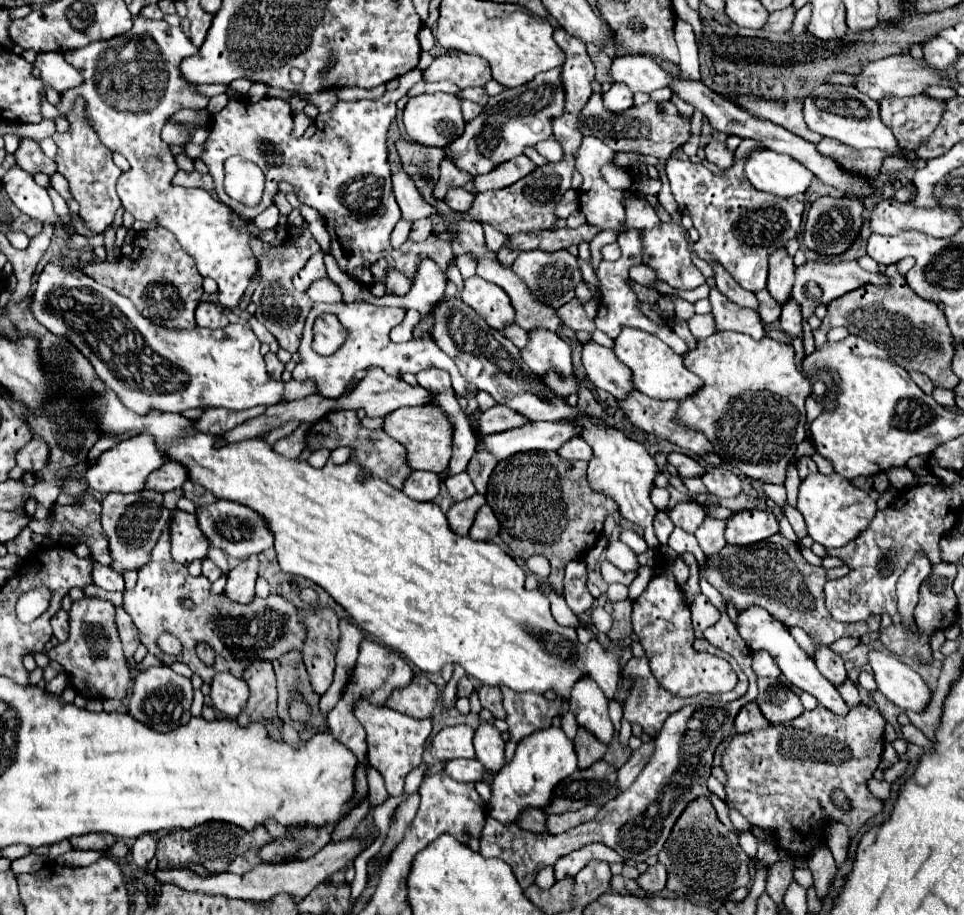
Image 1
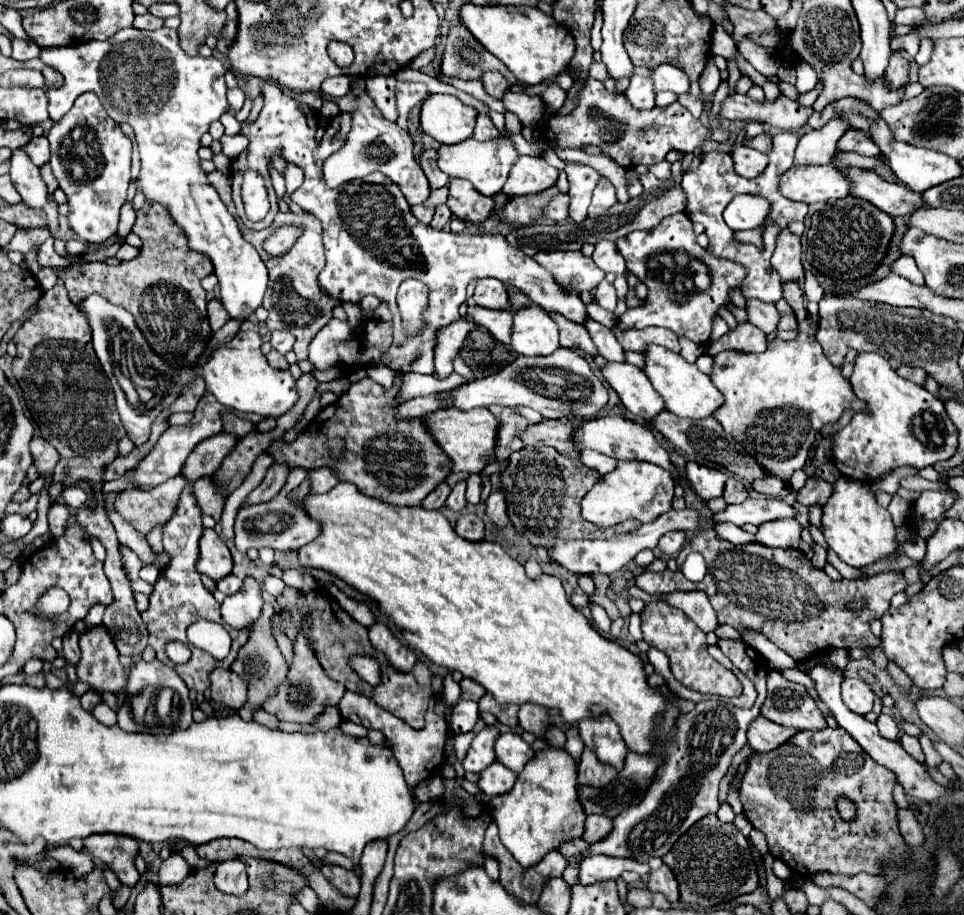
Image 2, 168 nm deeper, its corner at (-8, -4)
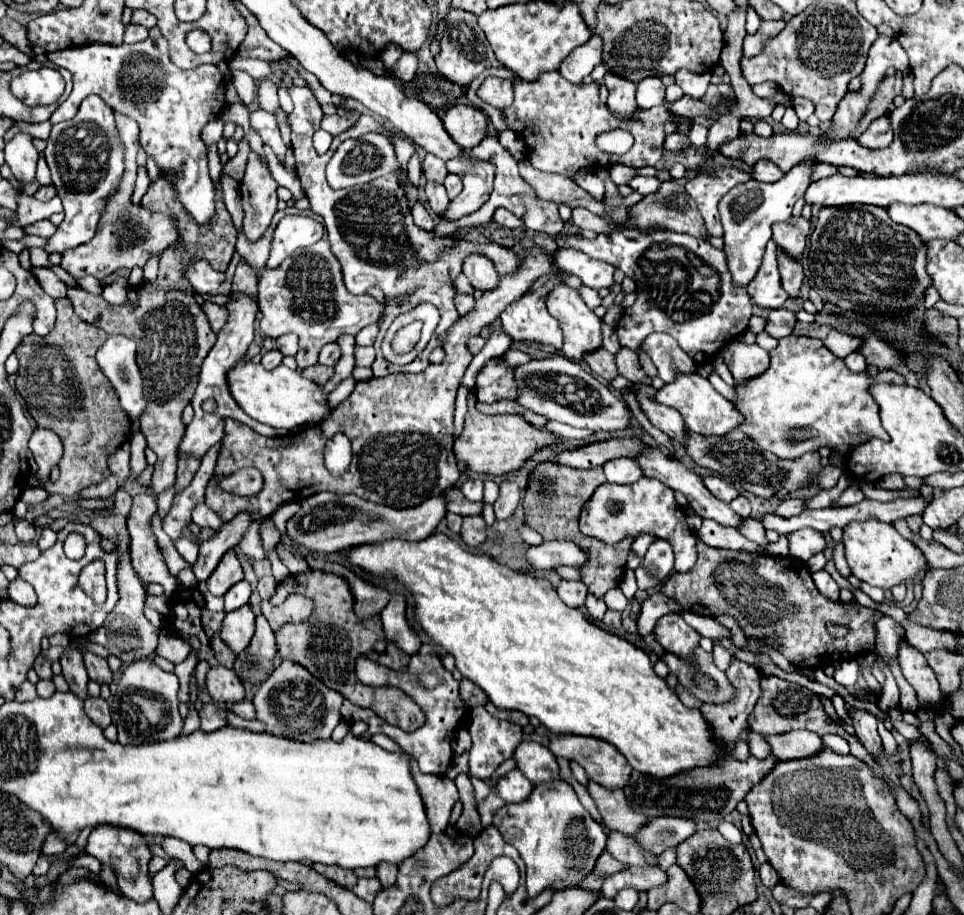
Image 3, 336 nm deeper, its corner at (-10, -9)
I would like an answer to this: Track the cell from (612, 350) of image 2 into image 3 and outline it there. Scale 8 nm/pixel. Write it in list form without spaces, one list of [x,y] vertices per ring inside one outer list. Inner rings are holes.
[[[620,348],[614,358],[616,358],[616,368],[620,370],[620,376],[624,376],[626,380],[636,382],[636,384],[650,384],[650,378],[644,374],[644,370],[638,362],[638,354],[634,350]]]

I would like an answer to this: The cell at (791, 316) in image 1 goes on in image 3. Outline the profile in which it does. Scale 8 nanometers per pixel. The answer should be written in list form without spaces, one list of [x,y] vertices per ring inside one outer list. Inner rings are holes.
[[[778,252],[778,268],[780,268],[780,276],[782,276],[782,288],[788,292],[790,298],[798,298],[800,290],[802,290],[802,280],[804,280],[802,264],[788,258],[786,254]]]

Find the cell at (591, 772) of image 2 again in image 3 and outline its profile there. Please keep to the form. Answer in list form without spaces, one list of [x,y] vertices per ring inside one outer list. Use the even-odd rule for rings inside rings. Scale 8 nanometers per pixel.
[[[588,780],[586,788],[588,788],[588,792],[590,792],[600,816],[602,816],[602,822],[610,830],[618,830],[622,834],[634,836],[636,830],[650,820],[650,818],[646,818],[626,806],[624,792],[620,788],[608,790],[606,786],[600,786],[598,782],[592,782],[592,780]]]

